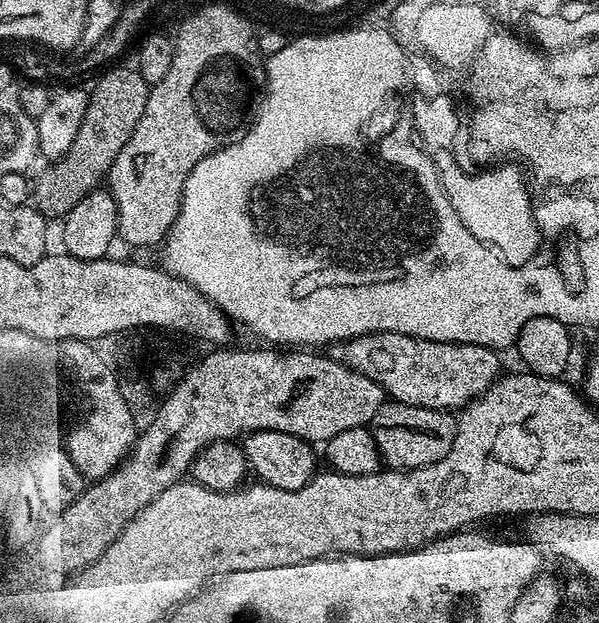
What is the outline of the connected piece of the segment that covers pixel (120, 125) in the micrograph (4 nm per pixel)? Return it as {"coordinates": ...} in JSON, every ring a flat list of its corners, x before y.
{"coordinates":[[111,66,103,73,103,77,95,84,95,89,92,87,89,92,89,106,85,110,85,118,81,118,81,130,77,130,77,138,73,138,73,146,69,146,69,150,65,155,60,156,58,160,48,163,47,169,39,176,39,181,36,179,33,184,33,207,40,217,48,218,47,216,59,216,58,218,66,217,69,210,73,210,73,206,77,206,77,202,81,202,81,198,85,198,90,192,96,191,104,183,107,171,113,166,113,162,117,158,117,154,121,154,121,146,125,146,125,142,129,142,129,138,133,134,134,128,137,126,137,122,141,122,141,114,145,114,145,102,147,101,147,94,149,91,149,85,145,78,134,68,115,68,117,66]]}

